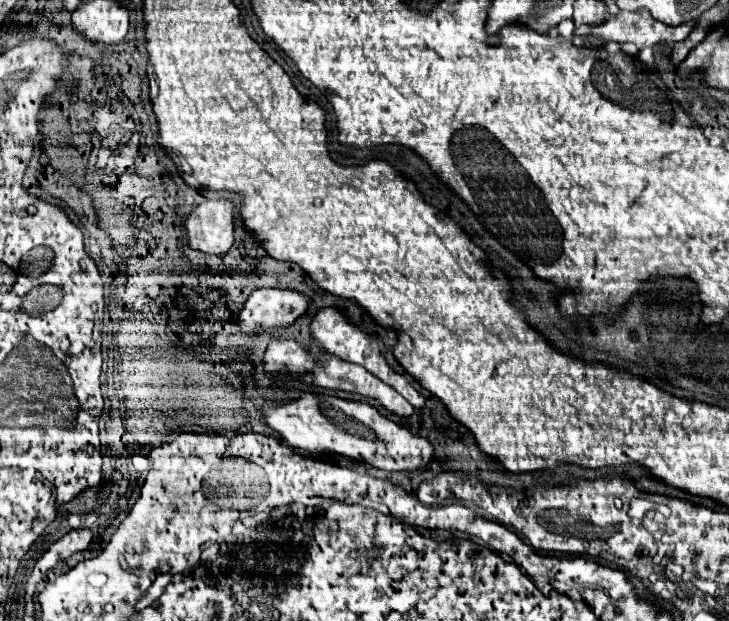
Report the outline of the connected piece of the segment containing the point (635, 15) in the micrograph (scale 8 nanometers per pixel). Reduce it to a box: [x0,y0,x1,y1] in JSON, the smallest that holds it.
[592,12,696,50]

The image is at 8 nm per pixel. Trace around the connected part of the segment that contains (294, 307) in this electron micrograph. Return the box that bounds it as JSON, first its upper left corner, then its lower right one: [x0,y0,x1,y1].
[238,288,310,332]

